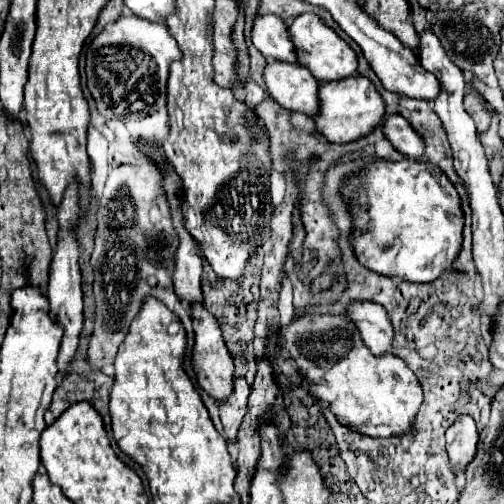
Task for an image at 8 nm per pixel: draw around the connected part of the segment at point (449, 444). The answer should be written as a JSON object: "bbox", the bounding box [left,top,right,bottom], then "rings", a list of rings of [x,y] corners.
{"bbox":[446,414,478,472],"rings":[[[462,414],[454,420],[454,424],[446,430],[446,450],[450,456],[450,464],[456,472],[462,472],[466,464],[476,454],[476,442],[478,442],[478,430],[472,420],[472,416]]]}

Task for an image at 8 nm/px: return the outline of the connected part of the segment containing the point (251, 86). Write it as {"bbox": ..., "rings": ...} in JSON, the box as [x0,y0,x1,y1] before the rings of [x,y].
{"bbox":[245,80,264,107],"rings":[[[249,80],[245,85],[246,99],[245,102],[249,107],[255,107],[264,100],[264,89],[256,84],[254,81]]]}

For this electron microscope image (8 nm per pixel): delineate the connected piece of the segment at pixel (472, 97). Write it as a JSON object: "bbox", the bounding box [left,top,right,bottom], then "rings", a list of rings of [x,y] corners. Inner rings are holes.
{"bbox":[464,84,492,134],"rings":[[[468,84],[468,90],[466,90],[466,92],[468,92],[468,94],[464,96],[464,108],[466,108],[466,112],[472,116],[472,120],[476,122],[478,134],[482,134],[482,132],[486,132],[486,130],[490,128],[490,118],[492,118],[492,116],[488,114],[482,96],[476,92],[476,88],[474,88],[472,84]]]}

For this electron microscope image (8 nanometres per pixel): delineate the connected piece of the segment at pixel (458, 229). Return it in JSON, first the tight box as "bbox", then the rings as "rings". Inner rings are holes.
{"bbox":[344,114,464,282],"rings":[[[400,114],[388,116],[384,122],[384,134],[394,144],[394,148],[406,158],[398,162],[386,162],[386,160],[374,162],[368,168],[364,168],[358,176],[346,182],[344,196],[352,204],[352,212],[354,212],[352,246],[360,262],[370,270],[376,270],[378,274],[398,276],[410,282],[434,282],[452,266],[452,262],[462,250],[464,212],[458,206],[456,186],[432,162],[412,160],[424,154],[426,144],[424,144],[424,138],[410,126],[410,122],[404,116]]]}

